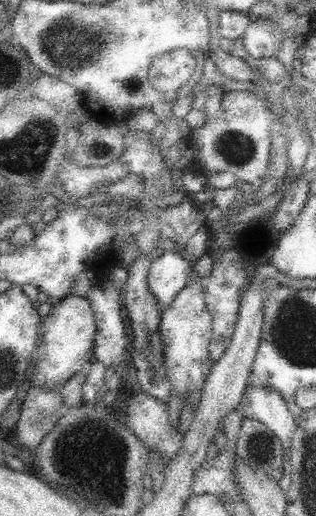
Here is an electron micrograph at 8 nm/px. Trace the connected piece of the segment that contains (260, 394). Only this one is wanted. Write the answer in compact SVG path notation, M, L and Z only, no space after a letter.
M249 384L238 406L244 419L262 422L282 444L284 459L291 454L291 439L297 428L287 402L273 388L258 388Z

